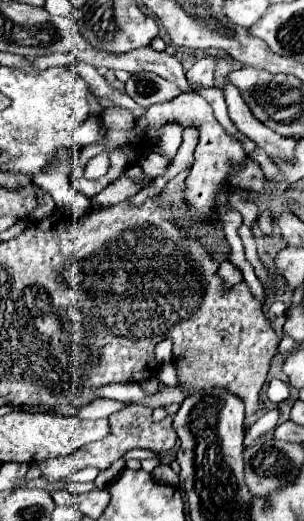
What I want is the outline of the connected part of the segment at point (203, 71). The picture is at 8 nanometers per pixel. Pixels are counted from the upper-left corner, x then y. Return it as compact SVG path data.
M218 56L200 58L200 60L198 60L198 66L192 66L192 68L186 72L186 78L190 80L192 90L196 90L198 86L212 86L214 68L216 68L216 62L218 62L218 60L220 60Z

